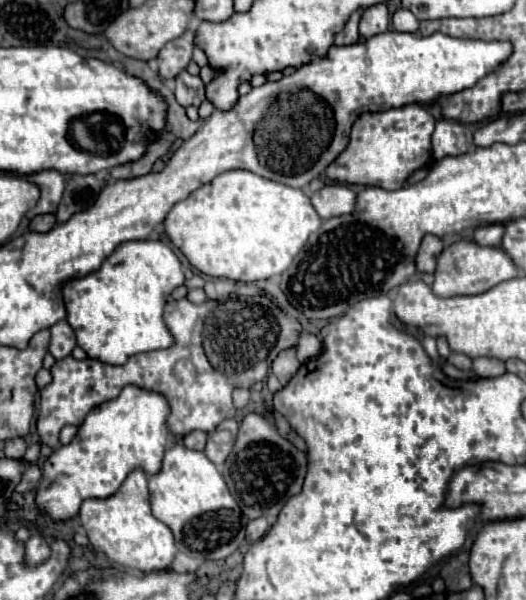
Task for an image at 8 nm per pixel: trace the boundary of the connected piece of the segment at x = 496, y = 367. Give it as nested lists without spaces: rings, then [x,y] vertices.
[[[479,357],[479,359],[473,359],[473,371],[479,377],[499,377],[505,373],[505,363],[501,359]]]

